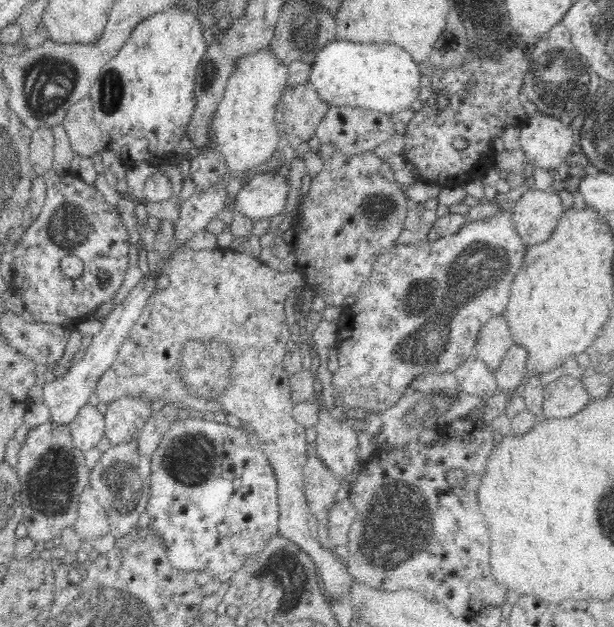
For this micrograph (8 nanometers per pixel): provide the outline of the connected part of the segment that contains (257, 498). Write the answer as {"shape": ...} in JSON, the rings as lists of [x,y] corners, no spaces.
{"shape":[[[183,414],[182,420],[169,426],[149,460],[149,489],[144,492],[147,513],[151,515],[151,529],[164,541],[166,556],[175,569],[204,571],[219,582],[229,581],[247,555],[263,551],[267,541],[279,534],[277,478],[267,456],[261,453],[256,434],[249,428]]]}

